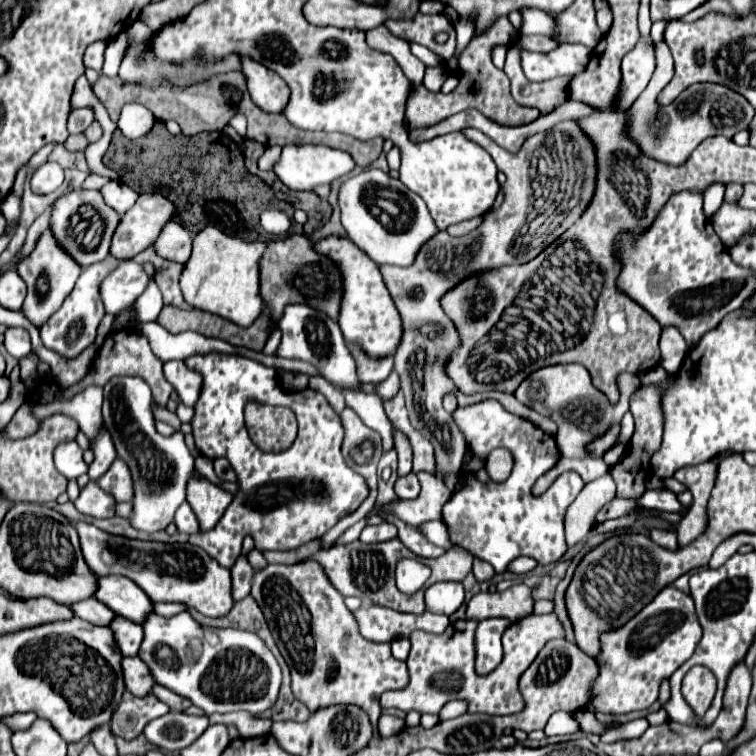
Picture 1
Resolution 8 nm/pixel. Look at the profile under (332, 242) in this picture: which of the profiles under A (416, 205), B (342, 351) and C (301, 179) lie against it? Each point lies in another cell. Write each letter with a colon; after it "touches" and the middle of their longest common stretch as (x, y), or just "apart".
A: touches (362, 250)
B: touches (340, 330)
C: apart

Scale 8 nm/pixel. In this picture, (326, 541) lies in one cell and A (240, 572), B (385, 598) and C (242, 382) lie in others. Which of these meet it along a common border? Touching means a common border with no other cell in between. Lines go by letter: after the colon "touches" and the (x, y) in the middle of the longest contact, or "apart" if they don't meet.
A: apart
B: touches (328, 548)
C: touches (345, 515)

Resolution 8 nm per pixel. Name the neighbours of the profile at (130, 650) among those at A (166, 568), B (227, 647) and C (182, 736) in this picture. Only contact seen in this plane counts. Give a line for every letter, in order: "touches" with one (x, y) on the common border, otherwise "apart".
A: apart
B: touches (141, 639)
C: apart

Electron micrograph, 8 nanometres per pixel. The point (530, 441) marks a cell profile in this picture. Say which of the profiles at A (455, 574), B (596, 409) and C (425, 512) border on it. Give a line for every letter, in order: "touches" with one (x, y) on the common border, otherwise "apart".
A: touches (465, 550)
B: touches (557, 446)
C: touches (444, 504)

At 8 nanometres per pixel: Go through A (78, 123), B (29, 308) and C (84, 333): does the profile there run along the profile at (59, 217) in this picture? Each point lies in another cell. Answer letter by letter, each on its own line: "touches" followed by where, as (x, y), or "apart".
A: apart
B: touches (63, 249)
C: touches (95, 263)

